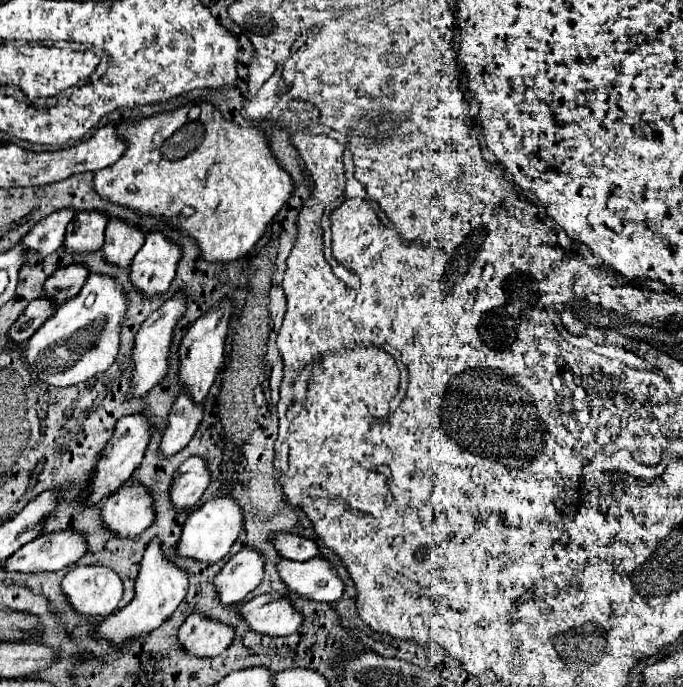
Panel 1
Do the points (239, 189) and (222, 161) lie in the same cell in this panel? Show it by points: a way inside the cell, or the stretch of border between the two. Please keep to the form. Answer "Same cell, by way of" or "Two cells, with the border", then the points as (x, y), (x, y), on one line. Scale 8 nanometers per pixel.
Same cell, by way of (243, 189)

